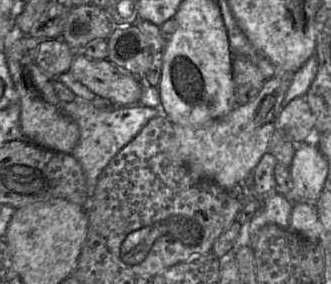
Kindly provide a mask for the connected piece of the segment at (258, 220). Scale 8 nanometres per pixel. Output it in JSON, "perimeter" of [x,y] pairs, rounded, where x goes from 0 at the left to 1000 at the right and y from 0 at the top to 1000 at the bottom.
{"perimeter":[[[837,676],[804,680],[792,690],[804,690],[795,701],[792,743],[773,746],[755,778],[755,831],[816,785],[876,806],[876,757],[888,711]]]}

